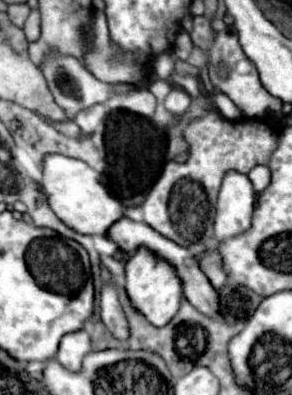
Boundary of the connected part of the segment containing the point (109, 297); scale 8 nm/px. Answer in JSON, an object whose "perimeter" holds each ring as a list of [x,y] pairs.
{"perimeter":[[[109,284],[103,286],[103,292],[101,292],[101,320],[117,340],[129,338],[129,324],[119,304],[117,290],[115,286],[109,286]]]}

